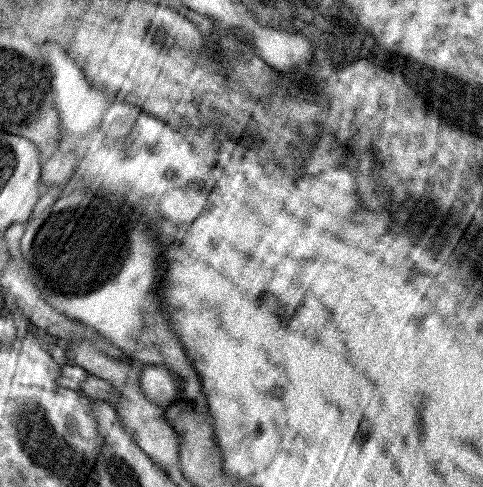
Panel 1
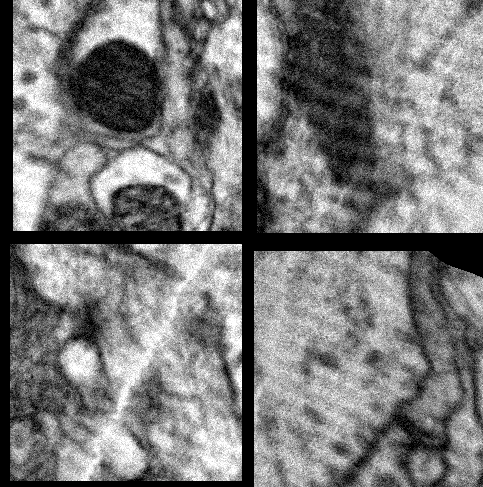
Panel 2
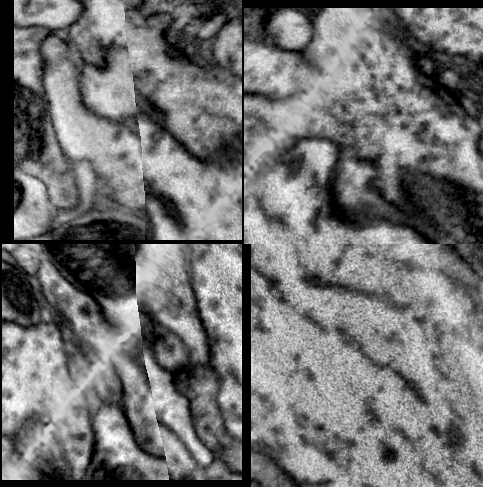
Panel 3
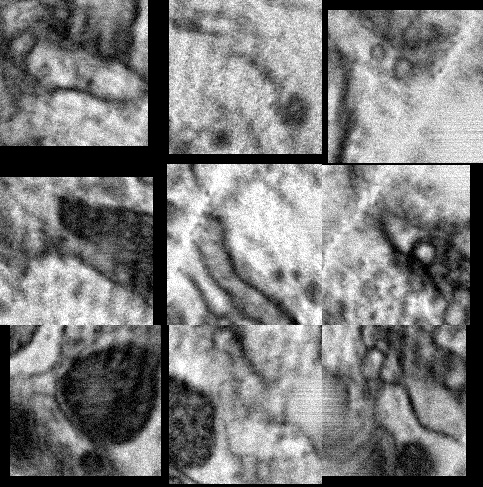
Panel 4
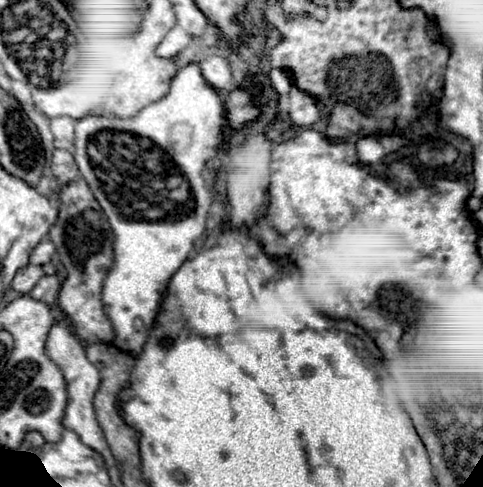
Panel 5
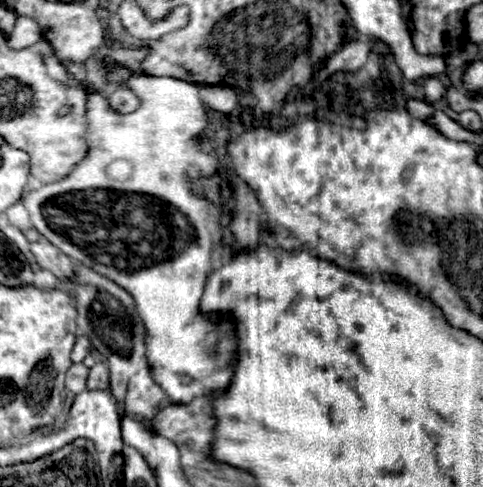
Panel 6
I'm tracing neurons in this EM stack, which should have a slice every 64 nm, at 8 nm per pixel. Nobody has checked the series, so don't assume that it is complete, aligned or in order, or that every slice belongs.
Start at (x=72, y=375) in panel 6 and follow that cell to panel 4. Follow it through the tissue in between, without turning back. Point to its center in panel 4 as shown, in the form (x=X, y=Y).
(x=373, y=362)

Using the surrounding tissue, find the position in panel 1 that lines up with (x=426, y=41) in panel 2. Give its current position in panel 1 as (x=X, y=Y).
(x=432, y=340)

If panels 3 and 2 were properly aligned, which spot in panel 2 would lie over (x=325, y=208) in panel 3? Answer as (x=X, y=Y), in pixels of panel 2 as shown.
(x=404, y=188)

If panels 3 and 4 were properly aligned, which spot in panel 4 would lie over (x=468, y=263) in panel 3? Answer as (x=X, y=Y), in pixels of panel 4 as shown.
(x=131, y=287)

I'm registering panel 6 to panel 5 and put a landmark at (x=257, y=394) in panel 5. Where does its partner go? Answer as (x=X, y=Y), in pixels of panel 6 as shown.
(x=330, y=376)

